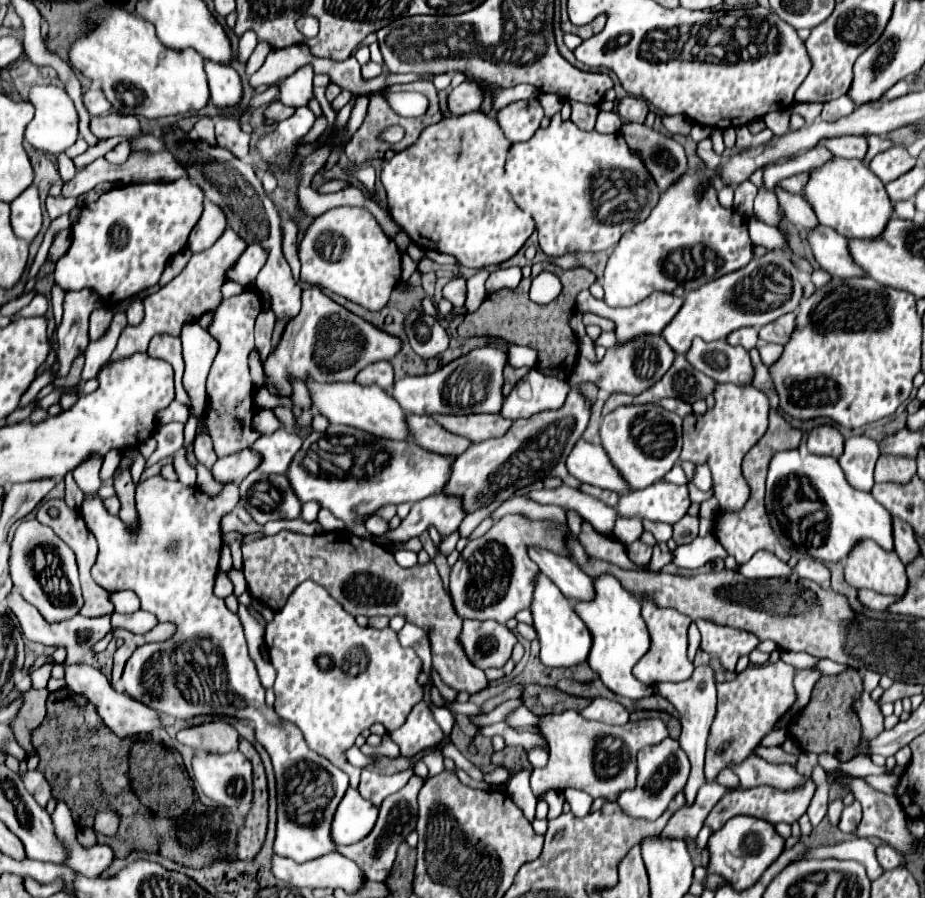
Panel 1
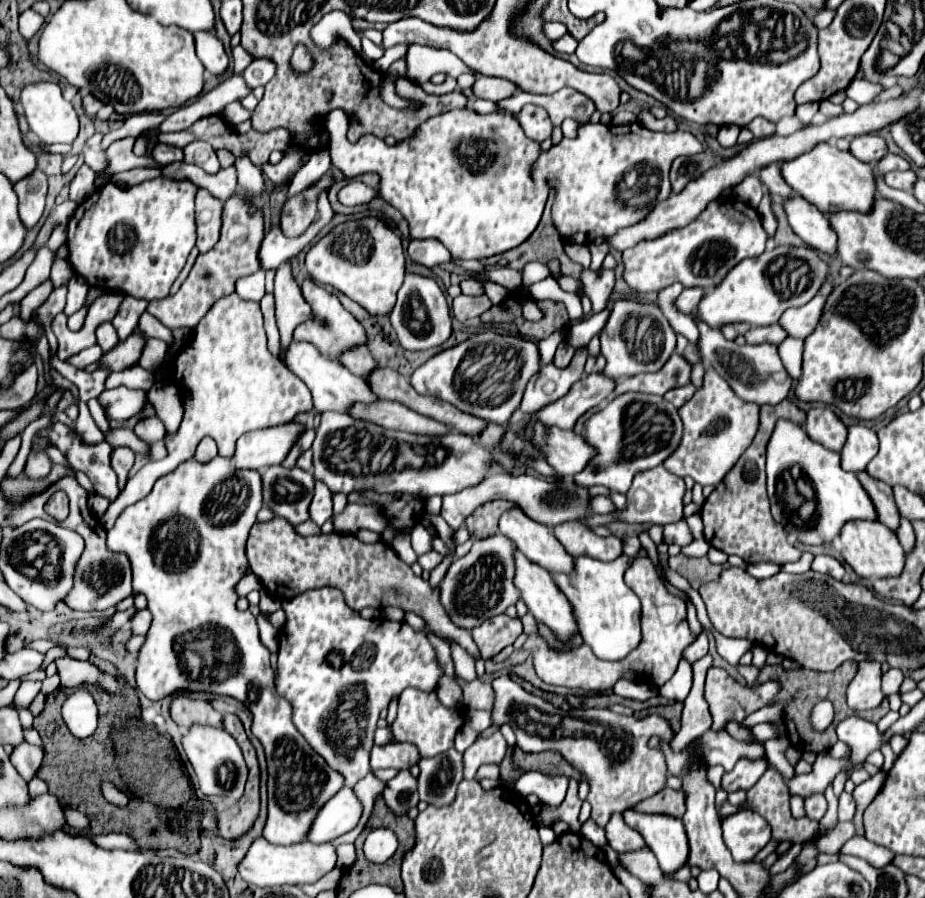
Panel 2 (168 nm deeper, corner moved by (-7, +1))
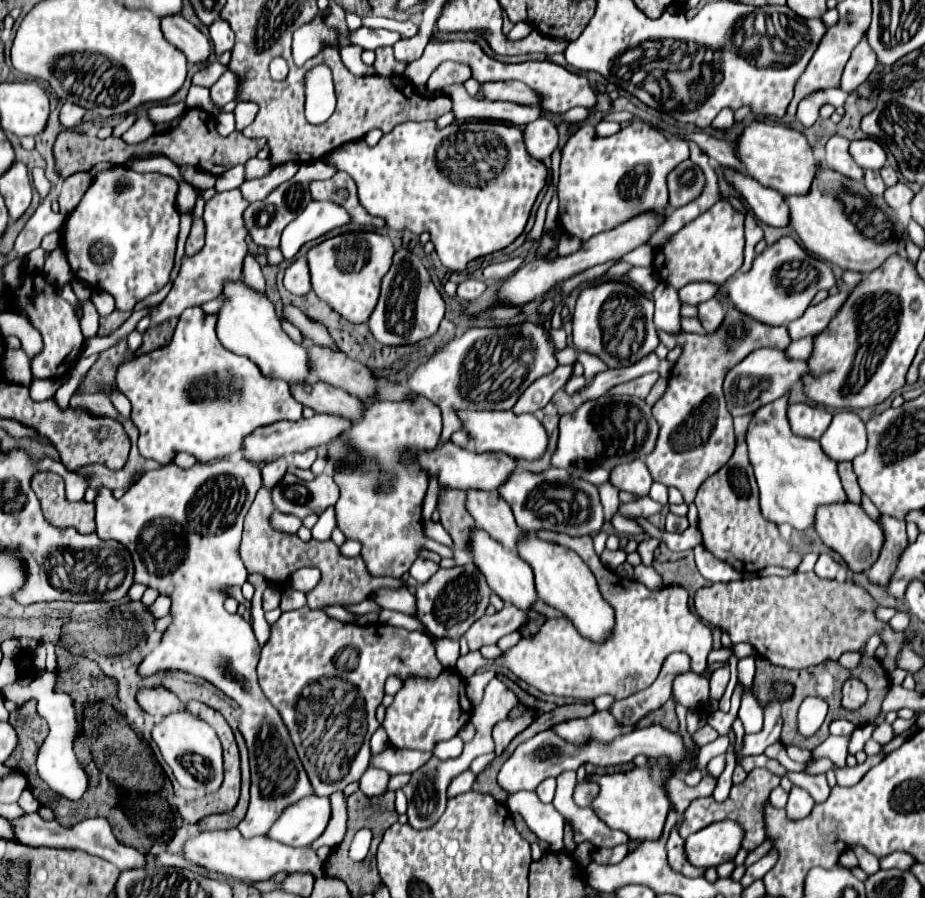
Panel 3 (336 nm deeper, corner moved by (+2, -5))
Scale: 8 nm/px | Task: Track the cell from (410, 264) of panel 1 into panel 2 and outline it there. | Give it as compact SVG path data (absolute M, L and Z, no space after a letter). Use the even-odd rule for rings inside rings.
M429 238L429 240L411 240L411 244L407 248L407 254L409 254L409 258L413 262L423 264L427 268L439 266L439 264L453 264L453 256L435 238Z

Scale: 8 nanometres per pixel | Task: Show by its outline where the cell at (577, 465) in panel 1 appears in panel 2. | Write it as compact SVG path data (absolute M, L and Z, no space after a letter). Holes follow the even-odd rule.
M537 424L533 442L537 442L537 446L545 452L545 460L563 476L583 472L585 464L589 464L589 460L597 454L597 448L585 444L583 436L561 428L545 430Z

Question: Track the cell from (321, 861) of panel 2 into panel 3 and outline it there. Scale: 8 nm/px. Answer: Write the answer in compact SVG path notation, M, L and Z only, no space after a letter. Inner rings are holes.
M236 828L200 832L198 836L192 836L184 842L182 854L186 860L200 864L208 870L214 870L238 880L248 880L248 882L270 880L278 872L288 872L288 874L312 872L316 878L324 874L324 862L316 856L312 848L292 848L264 836L244 838Z

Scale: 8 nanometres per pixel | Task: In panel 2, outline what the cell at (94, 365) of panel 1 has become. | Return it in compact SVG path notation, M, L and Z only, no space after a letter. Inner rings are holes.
M101 324L97 328L97 344L101 346L103 354L107 354L111 348L115 348L119 342L119 336L117 336L117 330L113 328L113 324Z

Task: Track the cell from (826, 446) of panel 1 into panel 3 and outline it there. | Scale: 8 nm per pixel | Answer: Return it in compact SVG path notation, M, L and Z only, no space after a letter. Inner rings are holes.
M798 402L788 406L788 420L794 434L818 440L824 434L824 430L830 426L832 414L824 408Z

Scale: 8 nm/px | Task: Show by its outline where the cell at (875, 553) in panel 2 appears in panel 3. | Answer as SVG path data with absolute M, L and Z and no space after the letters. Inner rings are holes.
M850 500L844 504L820 506L820 510L816 510L814 530L818 532L822 542L826 546L830 546L834 552L838 552L844 558L844 562L850 566L850 570L854 570L854 572L866 572L874 564L874 560L878 558L878 552L884 542L882 528L878 526L878 522L874 522L862 510L862 506L856 506Z

